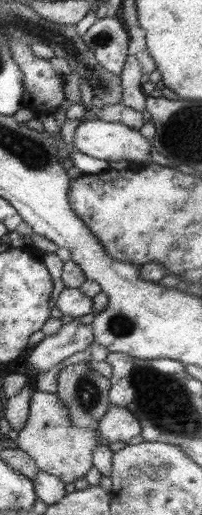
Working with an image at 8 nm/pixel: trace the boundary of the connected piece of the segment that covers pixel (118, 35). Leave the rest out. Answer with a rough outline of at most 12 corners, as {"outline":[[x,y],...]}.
{"outline":[[118,16],[81,36],[102,70],[119,76],[129,36]]}

